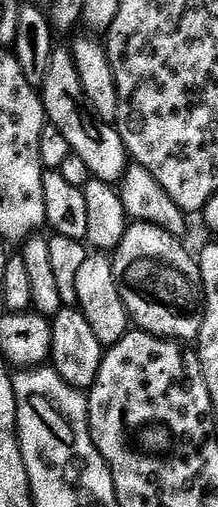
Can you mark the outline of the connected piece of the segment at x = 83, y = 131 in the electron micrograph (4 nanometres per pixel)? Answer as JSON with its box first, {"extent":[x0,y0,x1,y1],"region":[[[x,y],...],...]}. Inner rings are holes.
{"extent":[41,45,129,185],"region":[[[63,45],[56,46],[51,54],[49,73],[45,73],[41,98],[47,123],[61,129],[65,141],[69,141],[71,146],[71,154],[81,157],[81,161],[89,165],[94,178],[112,185],[118,184],[129,166],[127,146],[121,141],[118,126],[106,123],[89,105],[81,77],[77,73],[74,54],[68,48],[66,51]]]}

